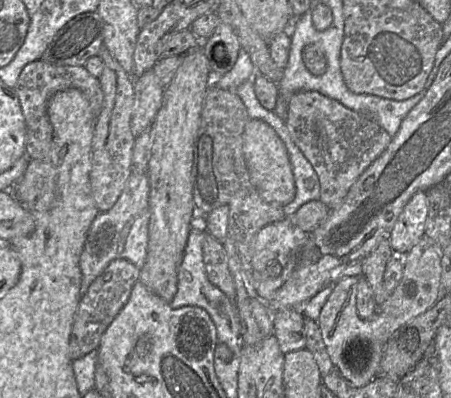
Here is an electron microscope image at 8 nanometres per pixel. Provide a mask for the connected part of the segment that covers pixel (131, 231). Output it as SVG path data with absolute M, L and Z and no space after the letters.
M132 172L123 193L116 204L107 212L101 212L92 222L80 256L82 275L81 296L92 282L116 259L126 259L140 270L148 256L149 245L149 204L150 184L147 173Z

